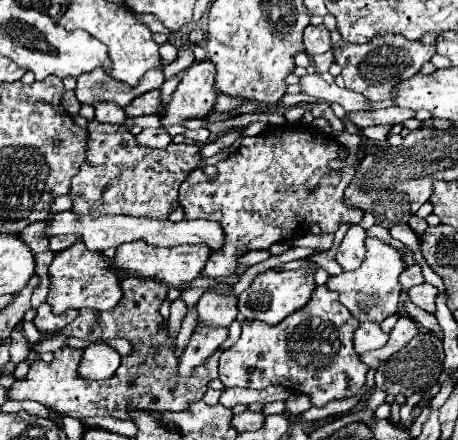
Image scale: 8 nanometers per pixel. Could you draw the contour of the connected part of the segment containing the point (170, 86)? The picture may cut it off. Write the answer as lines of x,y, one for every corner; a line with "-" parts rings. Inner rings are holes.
173,76
170,79
166,80
160,88
162,104
159,112
157,114
164,115
167,108
167,104
171,98
171,94
175,91
179,82
181,81
179,76

